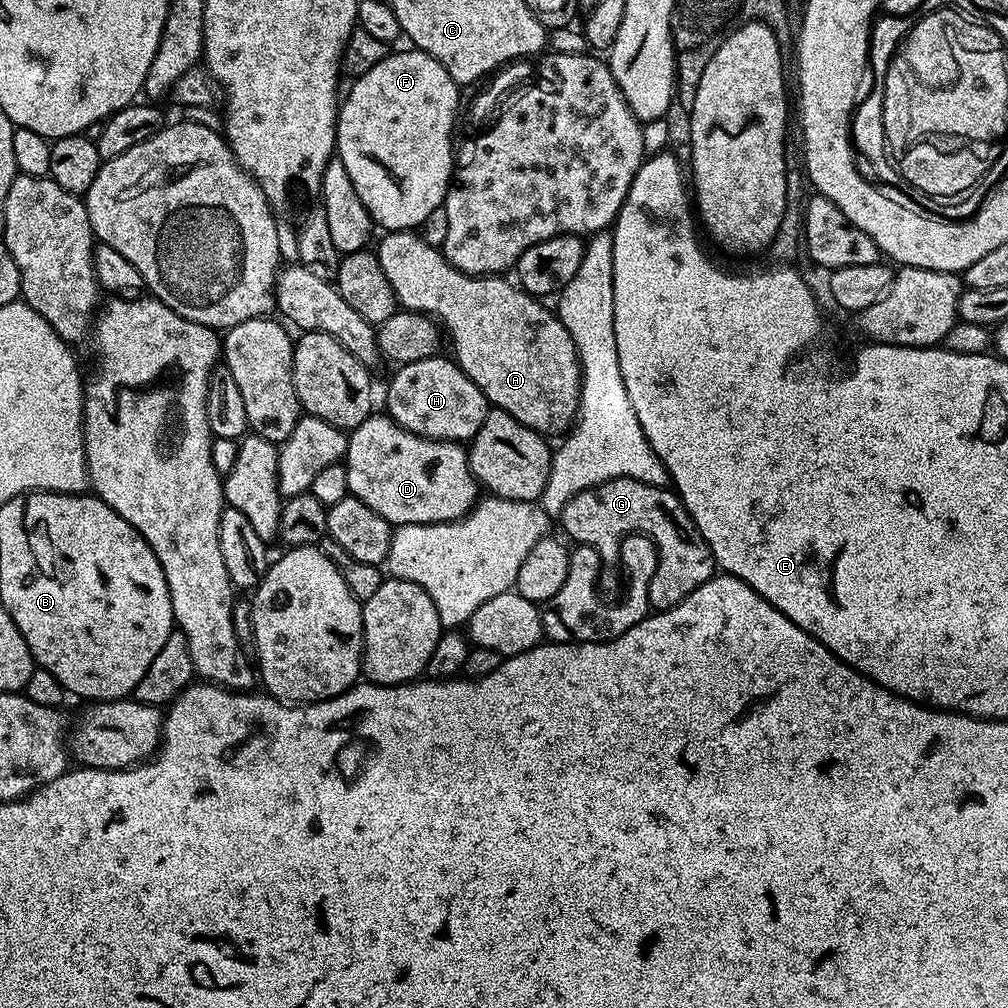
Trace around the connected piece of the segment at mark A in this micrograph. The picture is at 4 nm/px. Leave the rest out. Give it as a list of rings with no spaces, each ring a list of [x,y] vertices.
[[[412,230],[384,234],[384,237],[380,240],[380,245],[375,245],[374,251],[378,262],[382,266],[382,272],[386,274],[386,280],[390,282],[390,286],[394,290],[397,305],[409,312],[423,312],[425,316],[432,317],[437,325],[442,326],[443,331],[446,333],[447,343],[448,340],[452,343],[451,359],[455,360],[458,367],[464,371],[466,378],[470,378],[470,382],[474,382],[474,386],[478,386],[478,390],[482,390],[482,394],[488,399],[491,407],[506,410],[506,414],[518,418],[518,422],[530,426],[534,431],[548,438],[553,438],[552,436],[556,435],[556,437],[559,437],[571,429],[576,418],[576,410],[580,407],[580,359],[576,353],[574,338],[570,338],[570,330],[566,330],[564,323],[561,322],[559,316],[556,315],[549,305],[548,308],[544,305],[547,303],[541,302],[537,297],[531,296],[529,292],[525,292],[523,288],[517,286],[511,279],[509,279],[510,281],[504,280],[508,278],[505,278],[503,275],[471,276],[465,272],[459,272],[453,264],[448,263],[448,259],[444,257],[440,248],[428,245],[420,234]]]

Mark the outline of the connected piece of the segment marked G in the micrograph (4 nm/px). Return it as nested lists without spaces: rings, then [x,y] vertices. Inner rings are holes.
[[[634,478],[611,480],[574,494],[560,512],[558,523],[572,542],[597,550],[605,550],[612,542],[619,543],[626,534],[650,537],[656,543],[656,569],[654,578],[650,578],[648,602],[656,610],[678,606],[717,571],[710,546],[671,487],[650,486]]]

